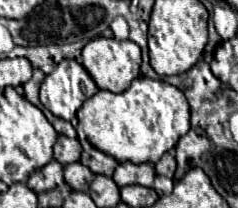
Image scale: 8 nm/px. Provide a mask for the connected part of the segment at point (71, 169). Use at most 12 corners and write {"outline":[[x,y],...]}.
{"outline":[[81,163],[65,165],[65,181],[73,191],[89,191],[93,173]]}

